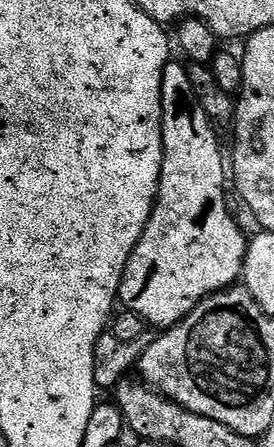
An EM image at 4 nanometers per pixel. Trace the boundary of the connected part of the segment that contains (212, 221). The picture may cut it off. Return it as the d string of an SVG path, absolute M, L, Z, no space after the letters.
M176 59L169 60L162 75L162 139L164 140L164 158L162 159L162 171L160 172L160 189L156 192L156 206L152 208L152 214L146 223L142 239L134 247L134 251L126 263L124 284L122 286L123 308L129 313L138 314L145 323L165 321L165 326L171 327L176 325L190 311L194 311L194 307L198 307L198 303L202 303L204 298L211 297L212 294L219 293L222 289L235 286L241 280L244 272L244 256L248 250L249 238L247 236L244 237L243 231L240 230L240 221L235 217L231 217L226 211L225 199L223 198L226 188L226 182L224 182L224 173L226 177L226 161L224 165L224 157L220 154L220 141L216 136L218 136L217 130L214 128L212 122L209 121L206 111L202 111L202 107L196 98L196 92L192 89L188 65L184 63L179 65Z

